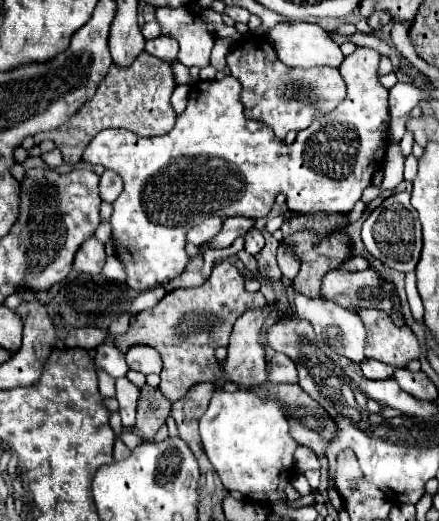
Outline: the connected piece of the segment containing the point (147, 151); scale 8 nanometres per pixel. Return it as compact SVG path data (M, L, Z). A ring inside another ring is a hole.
M345 57L339 71L347 83L347 97L335 111L315 119L307 129L299 131L295 143L287 145L259 121L245 119L239 101L241 85L237 79L223 77L215 81L199 81L191 85L189 103L183 115L177 117L171 133L161 137L139 137L125 129L105 129L85 149L83 161L103 165L123 177L123 193L113 203L111 227L115 253L127 271L127 285L135 291L149 291L159 283L179 277L191 257L185 253L187 231L201 219L219 215L221 219L243 215L251 219L265 217L279 193L285 193L287 207L299 213L349 213L361 199L365 187L371 185L375 171L381 167L387 151L387 89L381 83L355 83L355 65Z

